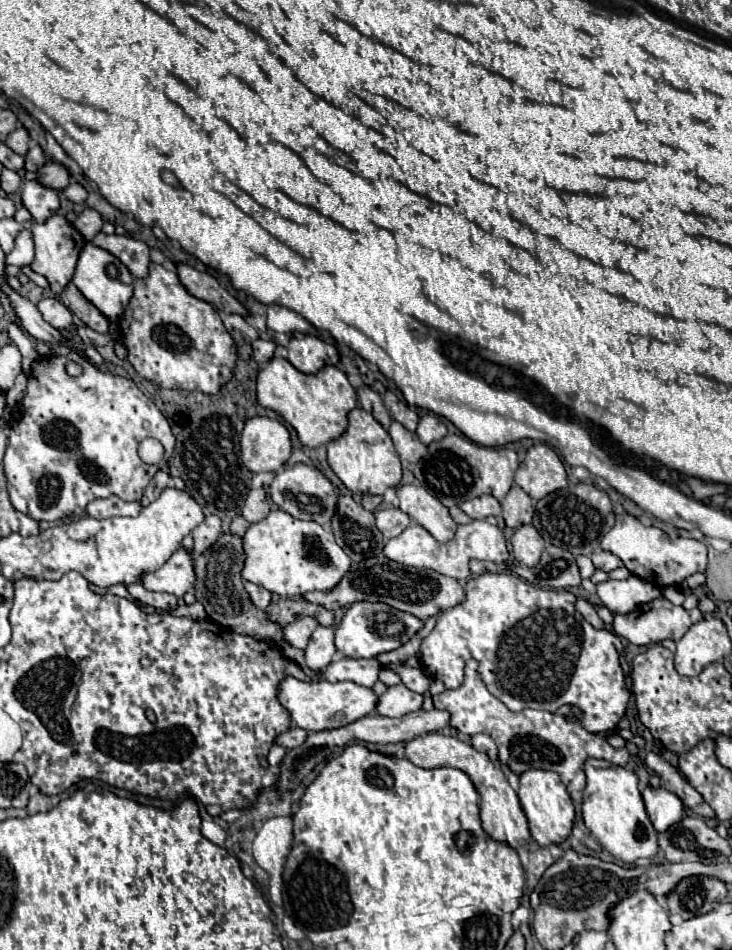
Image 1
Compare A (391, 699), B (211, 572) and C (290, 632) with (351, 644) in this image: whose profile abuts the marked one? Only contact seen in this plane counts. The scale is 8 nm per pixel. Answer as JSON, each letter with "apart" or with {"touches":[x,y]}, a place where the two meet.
{"A":"apart","B":"apart","C":"apart"}

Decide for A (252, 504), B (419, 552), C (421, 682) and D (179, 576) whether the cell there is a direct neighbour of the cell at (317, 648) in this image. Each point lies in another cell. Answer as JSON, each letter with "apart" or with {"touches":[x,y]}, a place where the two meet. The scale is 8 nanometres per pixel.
{"A":"apart","B":"apart","C":"apart","D":"apart"}

